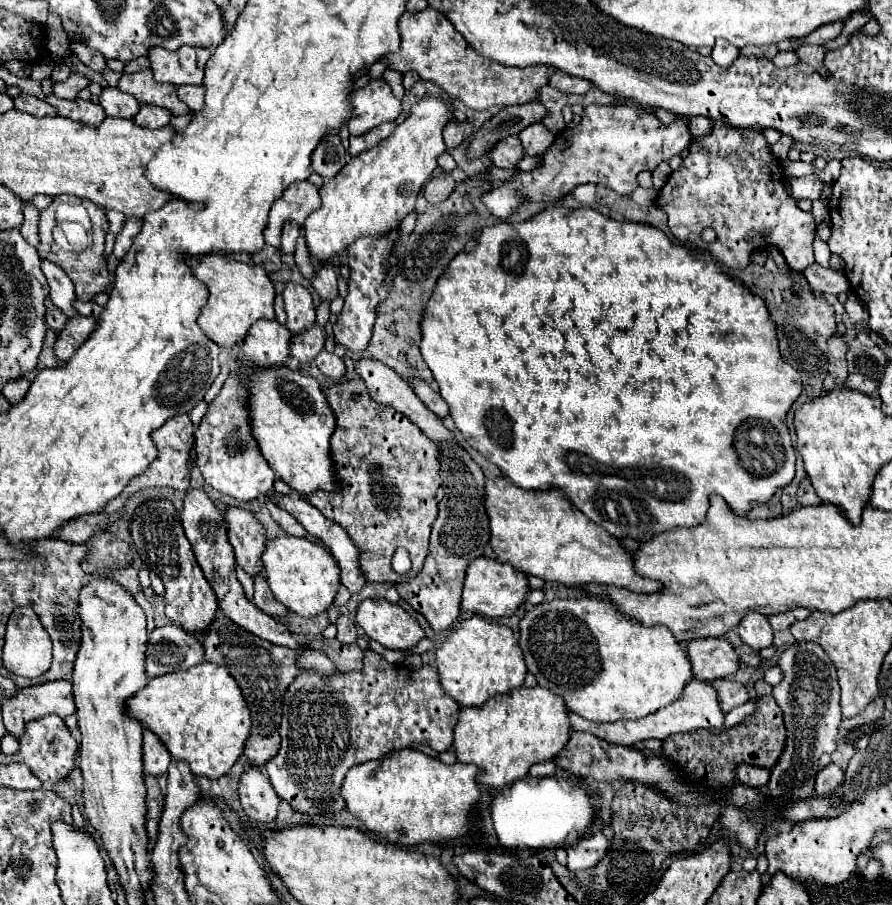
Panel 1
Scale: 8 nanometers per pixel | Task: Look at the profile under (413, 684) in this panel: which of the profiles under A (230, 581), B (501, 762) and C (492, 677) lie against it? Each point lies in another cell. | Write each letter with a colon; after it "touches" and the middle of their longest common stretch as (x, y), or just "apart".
A: touches (327, 676)
B: touches (455, 726)
C: touches (443, 687)

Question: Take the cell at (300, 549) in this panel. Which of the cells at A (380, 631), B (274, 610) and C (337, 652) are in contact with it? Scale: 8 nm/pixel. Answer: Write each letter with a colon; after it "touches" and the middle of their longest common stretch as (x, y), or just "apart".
A: apart
B: touches (274, 595)
C: apart

